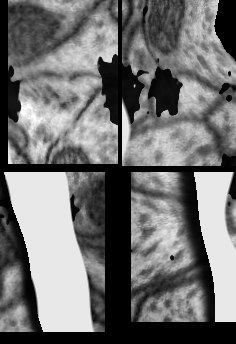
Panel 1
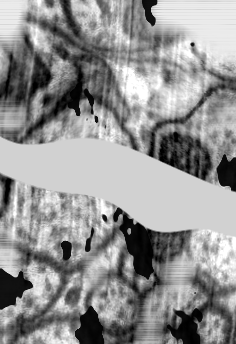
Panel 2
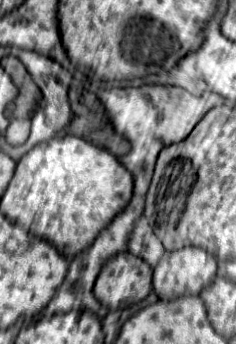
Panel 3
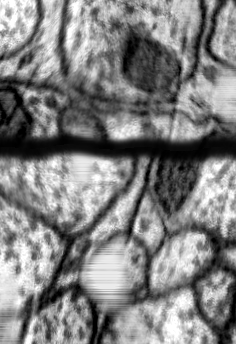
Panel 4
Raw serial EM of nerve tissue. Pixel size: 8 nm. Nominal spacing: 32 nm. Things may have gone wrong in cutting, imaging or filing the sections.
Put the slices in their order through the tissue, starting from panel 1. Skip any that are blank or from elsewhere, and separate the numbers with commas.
1, 2, 3, 4

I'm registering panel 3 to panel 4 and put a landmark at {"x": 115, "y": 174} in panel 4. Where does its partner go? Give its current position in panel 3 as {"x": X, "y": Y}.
{"x": 114, "y": 196}

